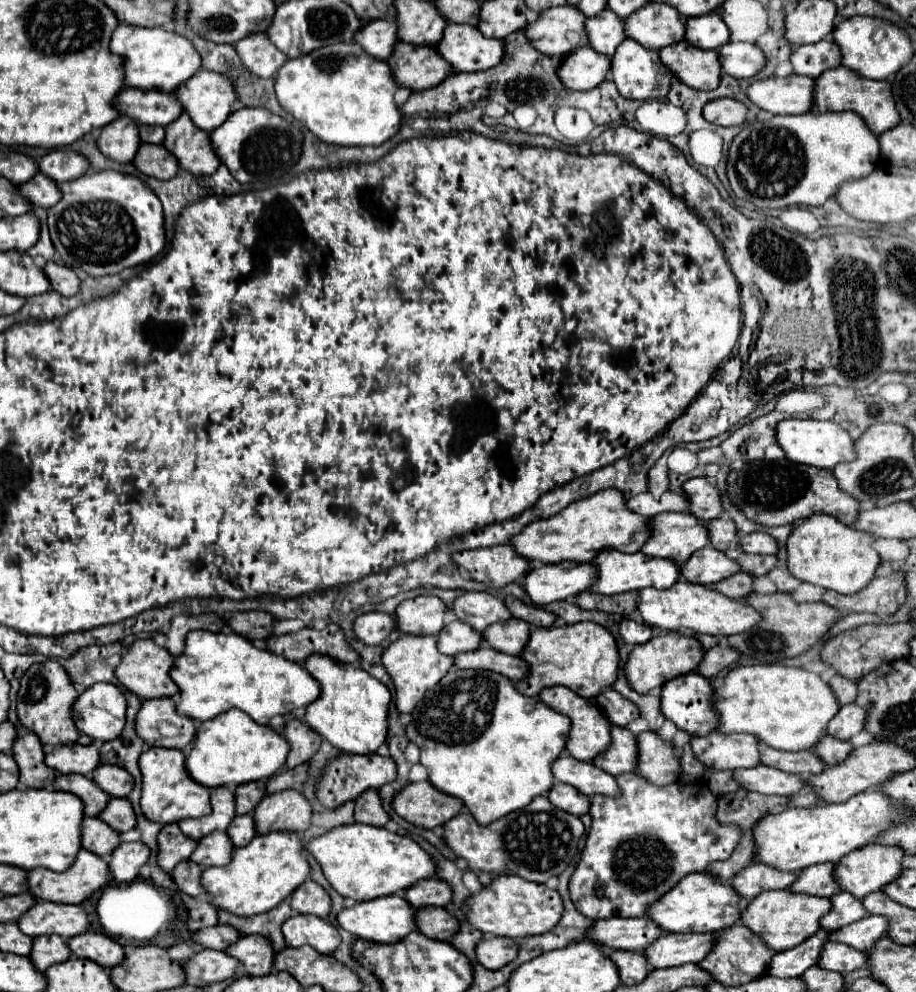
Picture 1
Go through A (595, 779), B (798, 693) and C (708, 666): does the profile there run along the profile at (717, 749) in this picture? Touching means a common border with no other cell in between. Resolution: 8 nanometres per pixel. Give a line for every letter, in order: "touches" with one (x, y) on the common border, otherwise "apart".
A: apart
B: touches (739, 732)
C: apart

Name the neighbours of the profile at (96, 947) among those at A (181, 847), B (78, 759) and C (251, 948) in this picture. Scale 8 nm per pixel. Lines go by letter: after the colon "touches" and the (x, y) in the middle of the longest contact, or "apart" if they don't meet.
A: apart
B: apart
C: apart

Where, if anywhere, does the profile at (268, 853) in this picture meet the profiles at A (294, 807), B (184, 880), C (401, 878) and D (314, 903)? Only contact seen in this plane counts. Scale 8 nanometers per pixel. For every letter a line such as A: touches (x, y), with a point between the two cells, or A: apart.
A: touches (280, 831)
B: touches (200, 882)
C: touches (302, 849)
D: touches (298, 886)

